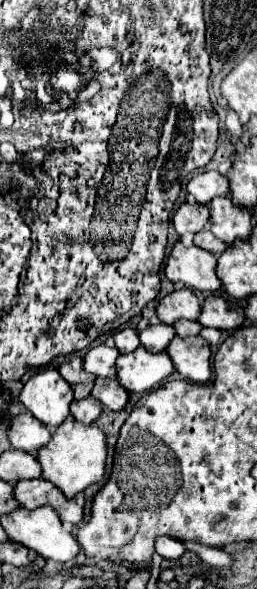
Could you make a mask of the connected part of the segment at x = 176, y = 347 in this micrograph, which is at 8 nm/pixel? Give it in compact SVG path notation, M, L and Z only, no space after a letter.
M176 336L172 344L168 344L166 354L170 356L174 368L182 374L182 378L198 384L210 380L210 346L202 336Z

